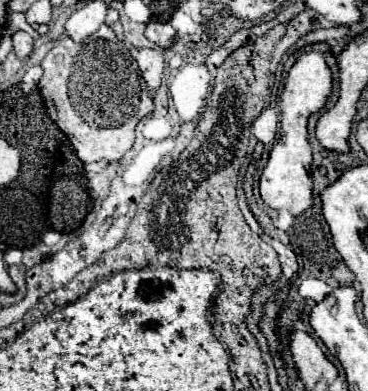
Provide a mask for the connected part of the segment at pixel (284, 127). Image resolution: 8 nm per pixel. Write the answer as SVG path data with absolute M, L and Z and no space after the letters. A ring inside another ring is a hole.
M303 52L297 62L291 66L285 88L281 94L281 136L273 144L269 160L263 168L263 174L259 178L259 194L263 202L269 208L275 210L289 210L293 216L303 214L307 208L311 208L313 198L313 180L309 176L309 164L311 164L311 146L307 142L307 120L311 114L319 112L327 96L331 94L331 70L327 68L323 54L319 52Z

